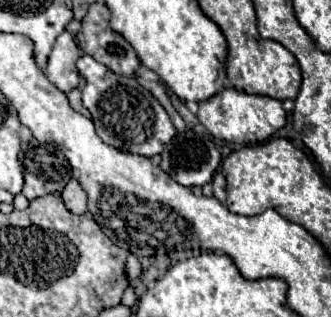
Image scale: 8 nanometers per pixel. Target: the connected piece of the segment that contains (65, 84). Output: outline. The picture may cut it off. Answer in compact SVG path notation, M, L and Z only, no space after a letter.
M67 30L61 32L57 36L53 52L49 56L45 76L65 94L73 88L77 88L77 84L79 84L79 70L75 68L75 62L79 60L79 56L81 56L81 50L75 44L75 36Z

